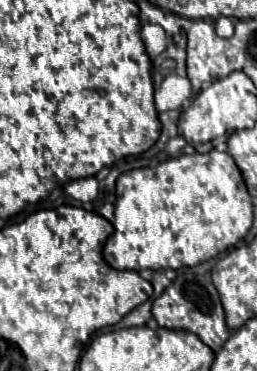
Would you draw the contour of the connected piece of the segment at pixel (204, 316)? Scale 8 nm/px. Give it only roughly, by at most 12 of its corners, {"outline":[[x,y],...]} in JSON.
{"outline":[[180,269],[154,299],[160,327],[186,329],[214,353],[230,335],[216,287]]}

